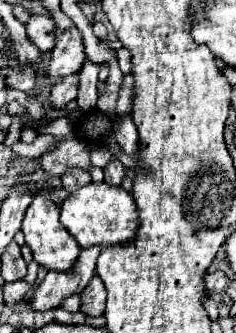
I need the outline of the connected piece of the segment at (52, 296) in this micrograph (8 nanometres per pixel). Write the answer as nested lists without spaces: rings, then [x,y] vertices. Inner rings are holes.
[[[101,247],[83,249],[77,261],[77,269],[73,273],[47,271],[43,283],[35,289],[33,297],[29,299],[31,309],[33,311],[53,311],[61,307],[61,303],[67,297],[75,293],[83,293],[83,289],[95,275],[95,261],[99,253],[101,253]]]

